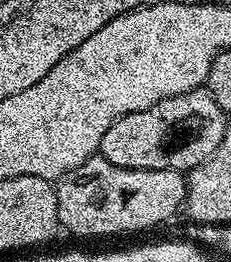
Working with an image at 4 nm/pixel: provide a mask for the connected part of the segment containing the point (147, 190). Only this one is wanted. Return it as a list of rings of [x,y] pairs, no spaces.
[[[96,153],[91,158],[86,159],[77,169],[73,169],[62,179],[58,180],[55,188],[57,197],[57,213],[59,214],[59,226],[63,231],[72,231],[75,235],[123,235],[126,231],[147,231],[150,227],[155,227],[158,223],[163,223],[166,219],[171,219],[175,214],[180,213],[184,206],[188,194],[188,180],[184,172],[173,169],[125,169],[121,165],[113,165],[105,161],[103,156]]]

